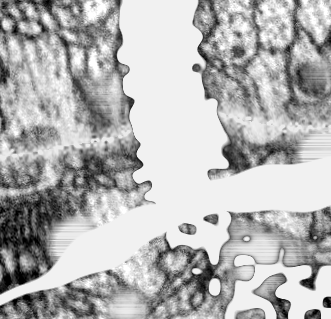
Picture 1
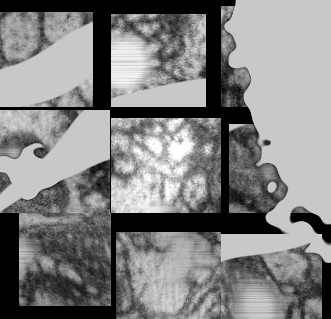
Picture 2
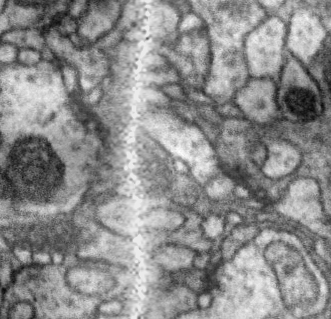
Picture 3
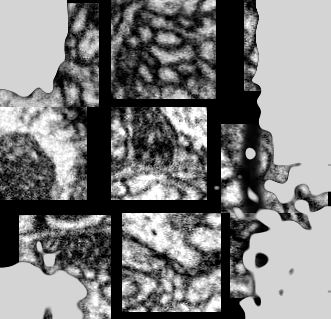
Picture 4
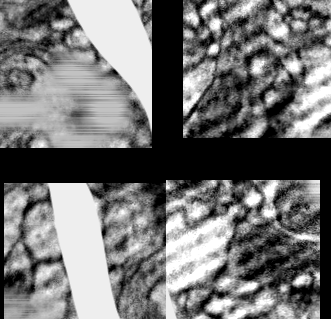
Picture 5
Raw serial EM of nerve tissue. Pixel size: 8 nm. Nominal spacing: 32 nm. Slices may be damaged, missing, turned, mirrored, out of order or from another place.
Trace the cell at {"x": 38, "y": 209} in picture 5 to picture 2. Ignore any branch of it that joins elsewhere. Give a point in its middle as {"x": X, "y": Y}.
{"x": 19, "y": 31}

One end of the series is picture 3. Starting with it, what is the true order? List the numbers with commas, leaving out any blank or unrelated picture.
3, 4, 1, 2, 5

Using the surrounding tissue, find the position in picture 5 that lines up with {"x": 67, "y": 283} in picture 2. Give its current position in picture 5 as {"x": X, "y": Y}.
{"x": 305, "y": 290}

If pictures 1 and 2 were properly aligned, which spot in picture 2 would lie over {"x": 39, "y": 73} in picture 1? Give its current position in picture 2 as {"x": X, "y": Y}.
{"x": 136, "y": 205}

